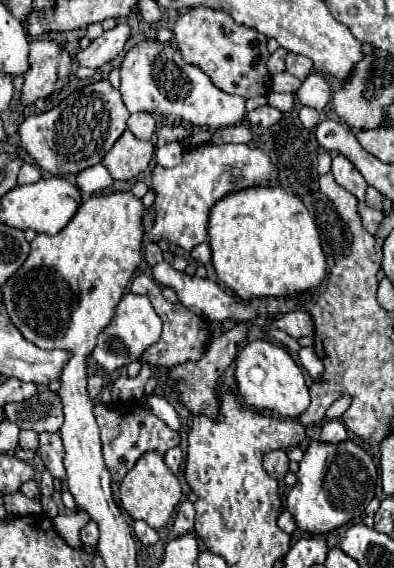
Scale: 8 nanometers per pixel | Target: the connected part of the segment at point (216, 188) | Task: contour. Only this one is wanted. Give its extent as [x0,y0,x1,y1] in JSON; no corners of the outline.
[150,143,280,251]

